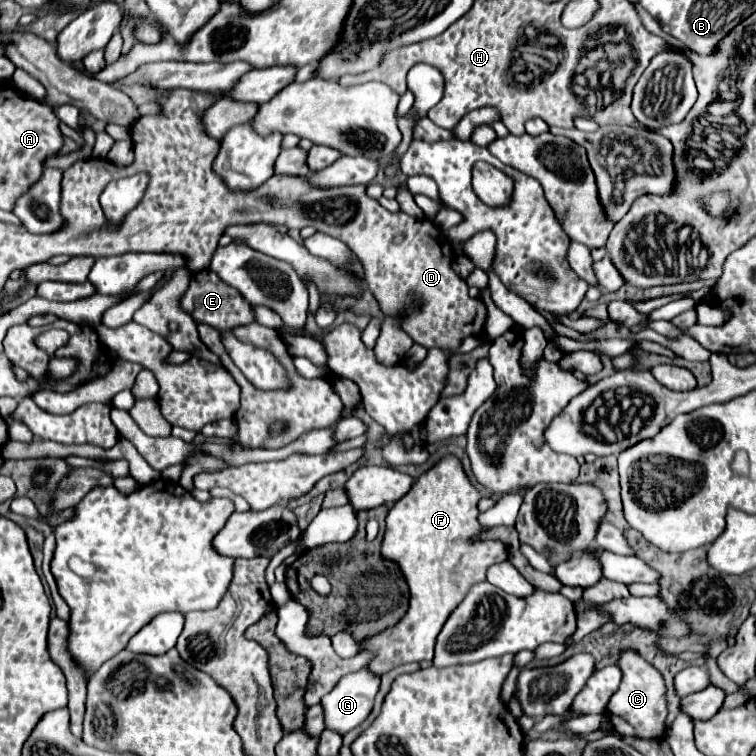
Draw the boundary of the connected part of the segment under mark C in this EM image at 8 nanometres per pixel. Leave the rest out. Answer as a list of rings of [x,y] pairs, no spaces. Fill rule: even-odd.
[[[625,652],[619,660],[619,668],[623,670],[621,684],[607,704],[607,716],[611,726],[623,736],[661,738],[665,734],[665,716],[667,716],[665,684],[661,672],[655,670],[649,662],[645,662],[635,652]]]

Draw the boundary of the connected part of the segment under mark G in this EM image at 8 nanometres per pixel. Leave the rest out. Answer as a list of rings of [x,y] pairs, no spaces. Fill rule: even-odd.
[[[369,670],[343,676],[339,684],[321,700],[325,728],[343,736],[359,726],[369,716],[377,690],[379,678]]]

